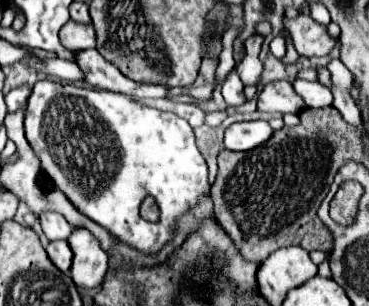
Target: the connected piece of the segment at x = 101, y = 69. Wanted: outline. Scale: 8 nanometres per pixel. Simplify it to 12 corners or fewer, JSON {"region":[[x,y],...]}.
{"region":[[98,50],[76,54],[86,86],[134,98],[164,98],[162,86],[128,80]]}

